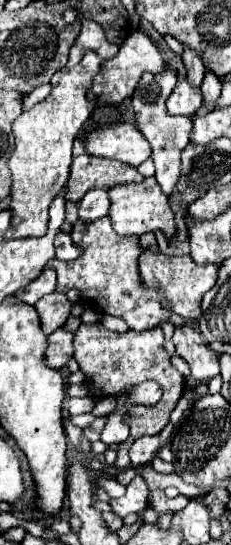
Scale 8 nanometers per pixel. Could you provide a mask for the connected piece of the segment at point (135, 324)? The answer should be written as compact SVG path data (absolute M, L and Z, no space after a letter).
M109 217L101 218L91 224L75 222L71 230L71 238L75 246L79 246L83 252L77 260L71 262L59 262L47 264L47 268L57 272L57 292L67 292L71 288L77 288L81 294L81 300L89 302L89 306L95 302L95 306L103 314L111 314L117 318L123 318L131 330L147 330L153 326L159 326L163 320L171 320L177 328L185 324L185 320L171 310L163 308L159 290L143 288L143 282L139 278L137 270L137 258L141 254L139 238L131 236L117 236L113 230Z

